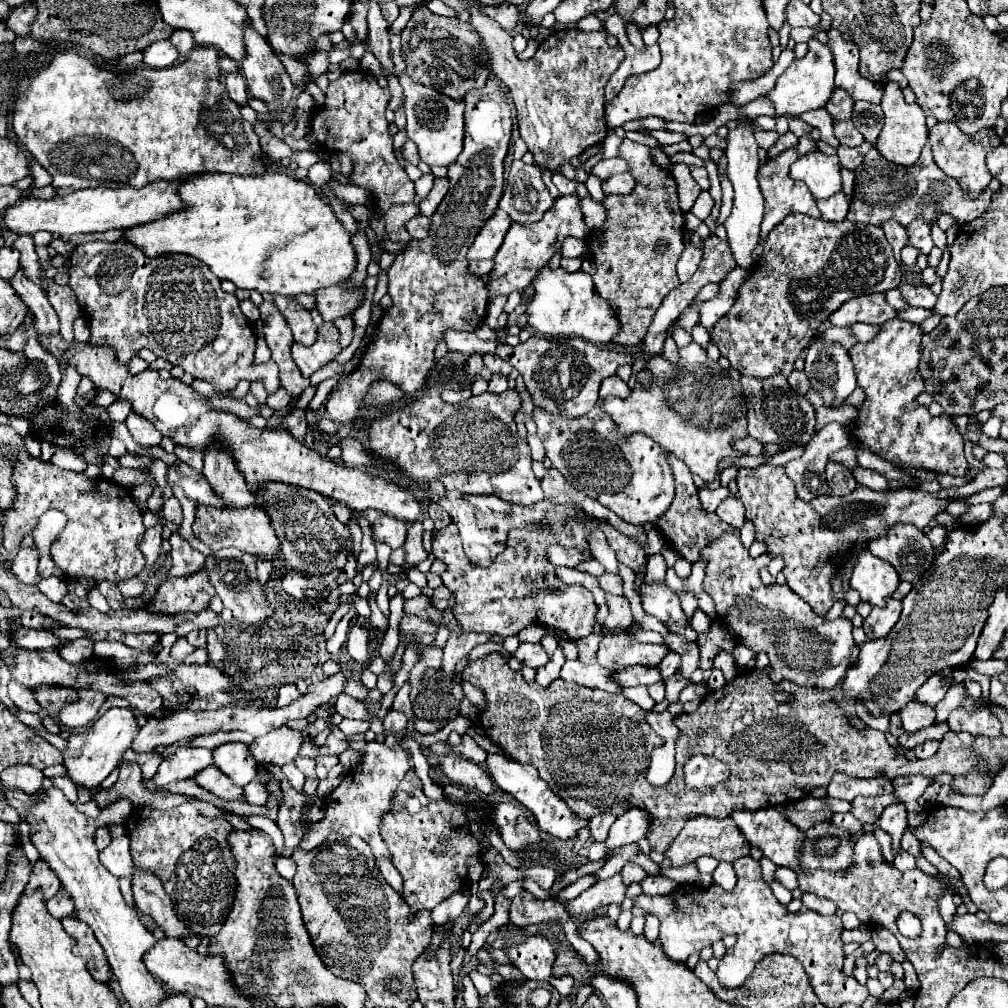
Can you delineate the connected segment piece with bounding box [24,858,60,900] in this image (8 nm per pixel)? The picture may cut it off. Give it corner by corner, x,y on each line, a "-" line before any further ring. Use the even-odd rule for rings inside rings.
38,858
38,862
34,864
34,872
30,876
30,882
24,890
24,894
32,894
36,888
42,888
44,898
52,898
58,890
60,890
60,880
58,876
48,868
48,864
44,864
44,860

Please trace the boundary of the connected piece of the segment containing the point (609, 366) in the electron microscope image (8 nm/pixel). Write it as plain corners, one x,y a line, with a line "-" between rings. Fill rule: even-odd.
446,330
444,336
446,344
450,350
462,352
466,356
470,354
496,354
512,364
516,368
524,382
526,388
532,396
532,402
552,414
568,416
568,418
580,418
592,410
592,406
598,400
598,388
600,380
614,376
616,368
620,364
634,364
634,356
610,350
610,348
600,348
598,344
580,340
580,338
544,338
544,336
530,336
528,342
520,342
518,346
508,346
508,344
498,344
494,340
480,340
472,332
456,332
456,330

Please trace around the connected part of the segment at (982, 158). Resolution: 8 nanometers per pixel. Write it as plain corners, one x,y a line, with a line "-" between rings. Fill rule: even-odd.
938,122
932,130
930,130
930,144
932,144
932,154
934,154
934,162
952,178
958,180
958,184
970,194
970,196
978,196
990,182
992,174
986,168
986,154
1000,146
1002,140
998,138
998,134
994,132
994,128
984,128
984,132
976,132
976,136
968,136
964,132
960,132
960,128
956,128
956,124
944,124

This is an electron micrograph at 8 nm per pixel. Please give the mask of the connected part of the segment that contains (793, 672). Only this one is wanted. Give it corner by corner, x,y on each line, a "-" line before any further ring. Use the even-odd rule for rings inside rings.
724,534
720,540
708,544
700,558
706,560
704,592
716,602
718,616
730,626
736,642
752,648
754,652
766,652
770,658
772,682
790,680
800,686
812,686
820,690
834,688
848,670
848,656
852,646
852,622
838,618
824,622
812,608
800,600
788,586
766,586
760,580
760,568
768,566
768,554
750,558
740,538
-
796,620
796,632
786,632
788,622

